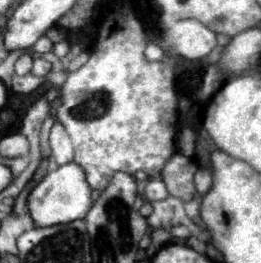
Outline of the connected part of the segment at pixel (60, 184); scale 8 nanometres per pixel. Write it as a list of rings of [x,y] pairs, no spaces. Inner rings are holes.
[[[68,162],[64,166],[58,166],[56,170],[48,172],[44,180],[30,192],[28,196],[28,210],[32,214],[32,220],[38,226],[54,226],[54,224],[68,224],[78,218],[84,218],[88,210],[92,208],[92,190],[86,182],[84,168],[76,162]]]

